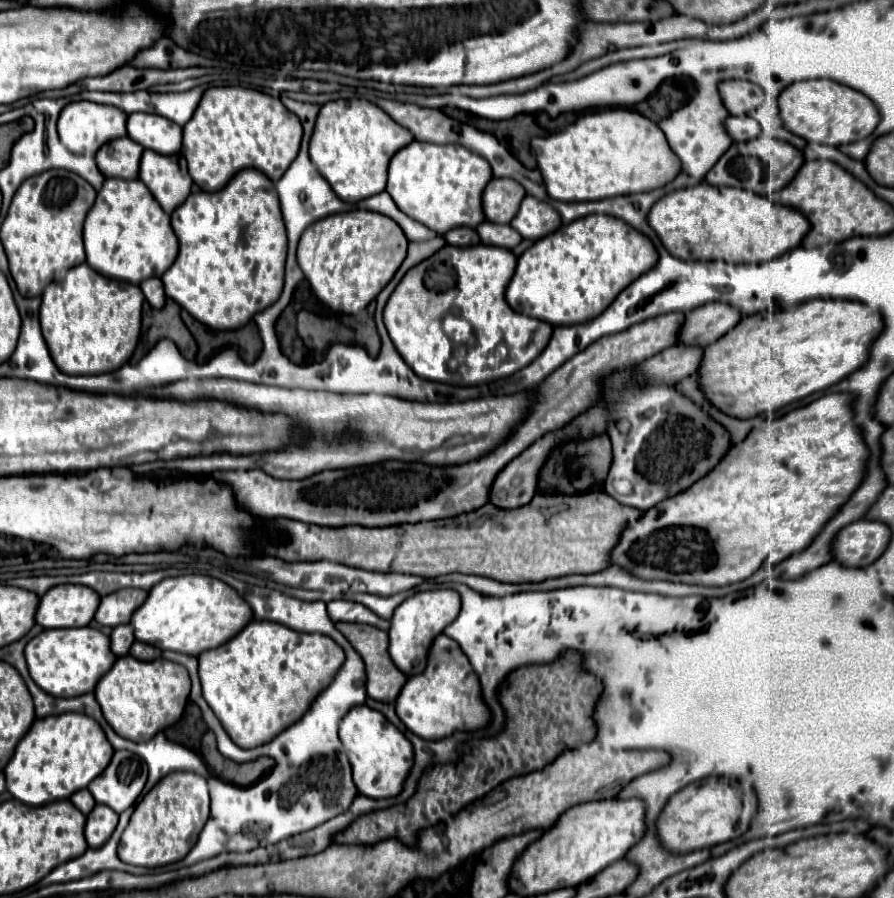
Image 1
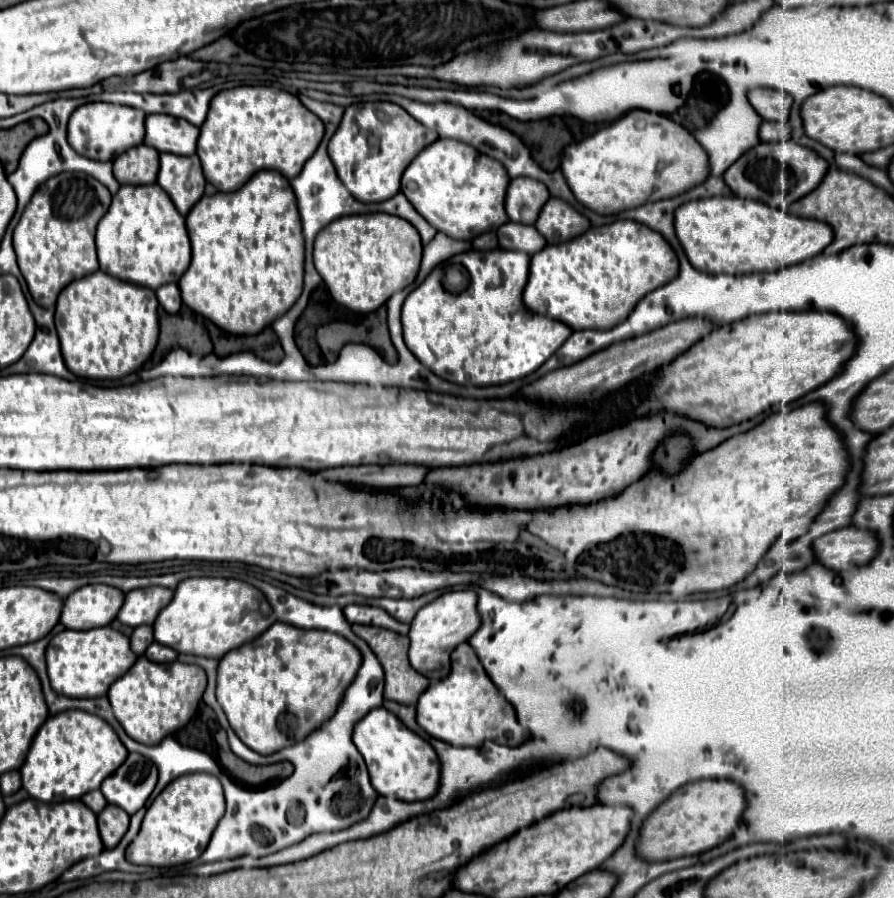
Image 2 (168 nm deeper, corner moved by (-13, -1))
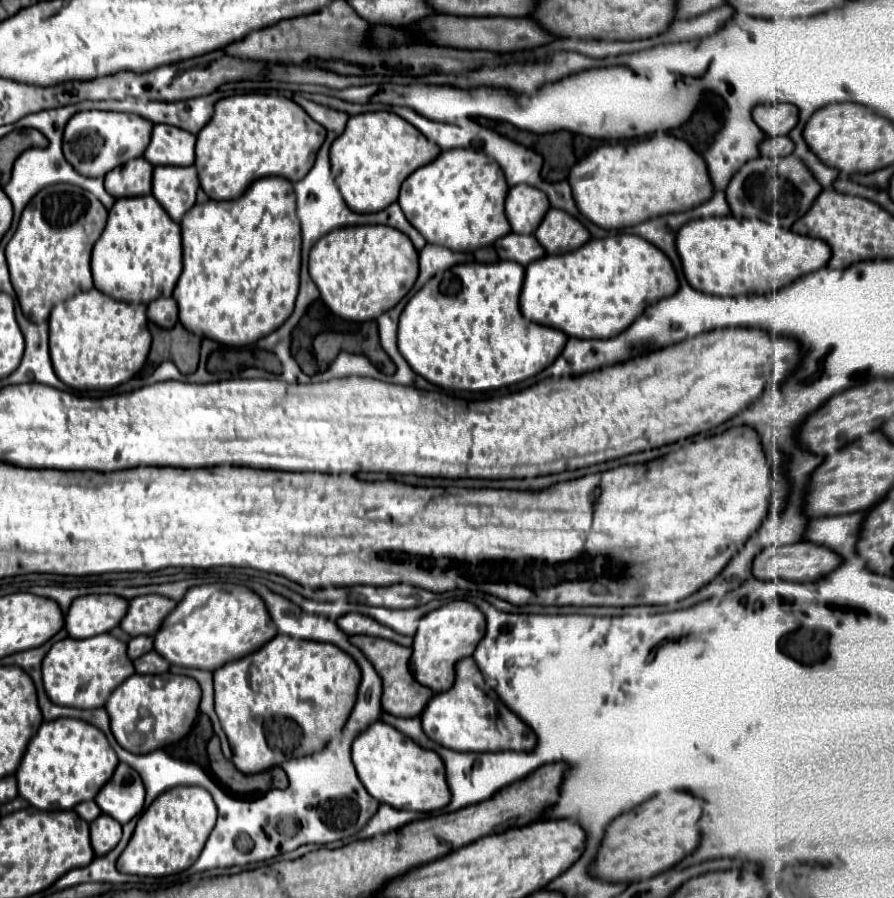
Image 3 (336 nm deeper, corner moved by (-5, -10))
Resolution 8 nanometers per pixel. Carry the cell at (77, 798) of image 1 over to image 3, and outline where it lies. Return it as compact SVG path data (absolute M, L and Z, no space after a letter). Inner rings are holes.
M85 801L85 803L79 803L79 805L75 807L75 813L77 813L79 817L83 817L87 823L91 823L95 817L101 815L101 809L97 807L95 801Z

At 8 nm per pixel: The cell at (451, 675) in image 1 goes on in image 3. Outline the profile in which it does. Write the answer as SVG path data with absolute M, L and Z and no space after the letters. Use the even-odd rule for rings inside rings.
M471 657L461 659L457 663L455 685L449 691L437 693L431 699L431 703L427 705L427 709L421 715L421 721L423 721L423 731L427 733L427 737L431 737L439 745L453 749L453 751L479 751L479 753L483 753L483 751L533 751L537 745L537 739L535 739L535 733L531 731L531 727L527 723L523 723L511 709L507 709L507 705L503 705L503 701L499 701L495 691L485 685L481 671Z

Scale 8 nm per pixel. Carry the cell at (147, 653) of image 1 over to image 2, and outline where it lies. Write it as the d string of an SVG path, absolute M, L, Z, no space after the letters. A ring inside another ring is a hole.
M153 642L153 644L147 648L145 656L147 656L151 662L173 662L173 660L177 660L177 652L175 652L173 648L167 648L167 646L159 644L159 642Z

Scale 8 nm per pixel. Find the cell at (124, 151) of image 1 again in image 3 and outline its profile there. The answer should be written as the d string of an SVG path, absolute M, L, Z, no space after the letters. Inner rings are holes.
M143 157L133 159L105 175L105 189L111 197L139 197L151 195L153 165Z

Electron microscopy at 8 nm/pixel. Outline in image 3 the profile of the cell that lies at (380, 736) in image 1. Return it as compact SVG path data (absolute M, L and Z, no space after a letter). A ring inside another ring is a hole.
M375 721L353 741L353 763L365 789L381 803L395 809L431 813L445 809L451 801L451 791L445 779L443 759L429 749L419 747L395 727Z

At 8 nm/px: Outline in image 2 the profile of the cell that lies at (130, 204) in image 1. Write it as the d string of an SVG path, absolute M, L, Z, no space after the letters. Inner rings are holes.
M157 184L149 186L121 186L119 192L113 196L113 202L105 216L99 220L97 226L97 256L99 256L99 266L103 272L109 276L115 276L119 280L139 284L151 290L157 290L159 286L167 282L177 282L181 274L189 268L191 262L191 244L187 228L185 228L185 218L177 212L173 206L171 198L163 188Z

